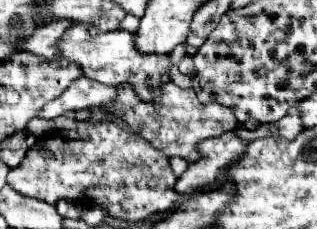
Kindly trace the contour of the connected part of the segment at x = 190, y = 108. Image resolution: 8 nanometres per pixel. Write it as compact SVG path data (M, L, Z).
M171 81L164 83L161 89L163 95L160 99L142 101L134 89L130 89L130 85L120 85L116 105L108 111L126 119L136 131L142 133L146 141L166 151L168 157L172 157L172 149L178 145L196 145L202 139L224 135L228 129L236 127L234 113L228 107L220 103L200 103L198 95L192 89L182 89Z

